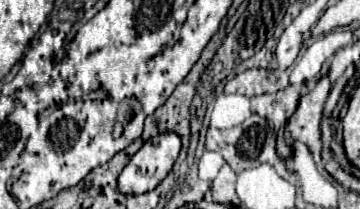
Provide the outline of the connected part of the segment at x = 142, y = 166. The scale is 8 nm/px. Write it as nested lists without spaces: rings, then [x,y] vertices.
[[[158,133],[148,139],[118,177],[118,189],[122,193],[152,191],[170,173],[180,147],[182,143],[176,133]]]

